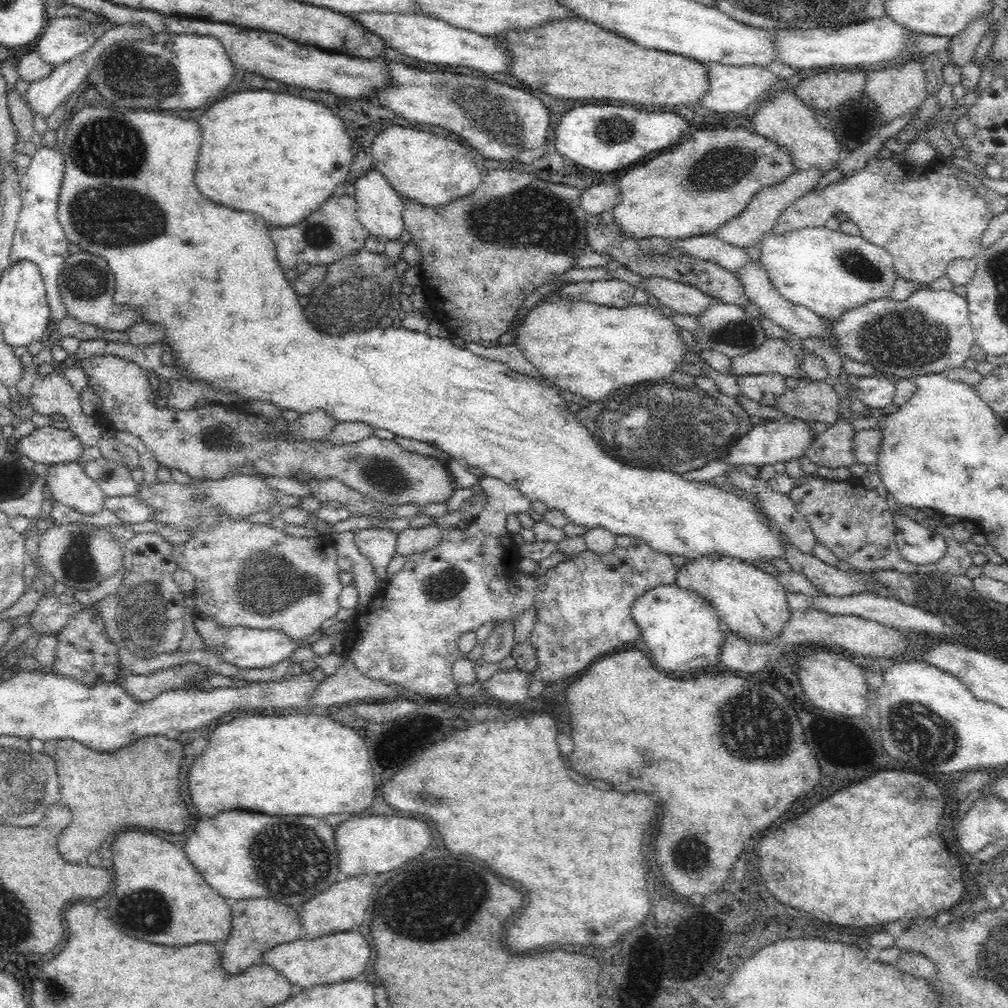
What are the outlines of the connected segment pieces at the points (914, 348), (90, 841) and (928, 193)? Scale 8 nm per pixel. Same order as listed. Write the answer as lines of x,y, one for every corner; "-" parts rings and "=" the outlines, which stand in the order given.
930,289
914,291
902,302
888,297
850,310
833,322
833,338
842,357
871,364
898,378
962,368
975,344
967,299
953,291
=
145,736
108,754
86,748
72,739
58,739
55,750
60,802
74,814
72,824
57,838
58,852
66,862
80,864
110,834
128,830
130,826
158,828
174,834
186,828
188,810
178,792
180,762
184,760
180,739
=
936,155
935,158
922,165
910,165
904,163
898,158
881,158
880,156
872,156
869,159
868,163
864,168
859,172
856,172
854,176
846,178
845,180
835,182
822,188
819,192
810,191
805,196
798,198
795,202
792,202
791,206
788,206
781,214
780,217
776,220
771,231
777,236
786,236
790,232
796,232
796,230
802,230
804,228
822,228
827,222
827,219
831,217
833,213
842,213
846,214
848,219
858,226
858,231
860,231
860,237
864,238
864,241
870,242
874,246
880,246
884,248
893,258
893,265
895,266
895,271
897,275
902,278
902,280
907,280
908,282
926,282
931,283
937,278
943,277
945,275
948,263
953,260
960,259
974,259
982,251
982,242
984,238
984,232
988,229
989,223
992,218
994,218
993,213
991,212
990,206
981,199
981,197
968,183
964,182
958,174
962,172
960,168
956,168
955,165
947,164
940,155

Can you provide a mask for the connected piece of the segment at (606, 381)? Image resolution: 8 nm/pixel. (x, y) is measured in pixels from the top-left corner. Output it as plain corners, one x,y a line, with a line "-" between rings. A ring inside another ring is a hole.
544,298
528,312
520,327
516,328
516,338
512,343
515,343
547,381
561,390
580,394
591,402
598,402
623,386
668,378
676,371
681,372
684,363
690,363
688,348
682,341
680,328
670,317
662,314
658,307
648,304
613,308
577,300

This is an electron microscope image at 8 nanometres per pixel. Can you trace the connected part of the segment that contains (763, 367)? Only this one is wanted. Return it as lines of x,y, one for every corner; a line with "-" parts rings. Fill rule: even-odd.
768,337
762,346
743,354
731,357
731,373
738,376
756,373
776,373
784,378
795,378
797,381
814,380
803,371
797,361
796,353
788,343

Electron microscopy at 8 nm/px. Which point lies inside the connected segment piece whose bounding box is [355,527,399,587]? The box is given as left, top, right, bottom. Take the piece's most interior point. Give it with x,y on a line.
378,544

